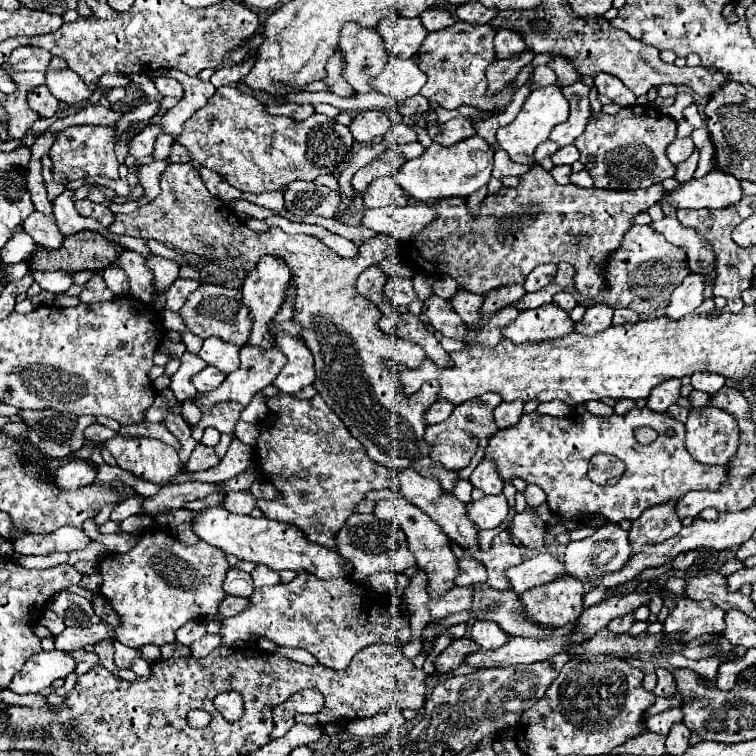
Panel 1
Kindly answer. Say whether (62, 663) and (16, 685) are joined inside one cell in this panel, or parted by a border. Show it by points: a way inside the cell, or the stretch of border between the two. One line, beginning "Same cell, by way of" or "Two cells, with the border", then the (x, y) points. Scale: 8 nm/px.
Same cell, by way of (40, 679)

